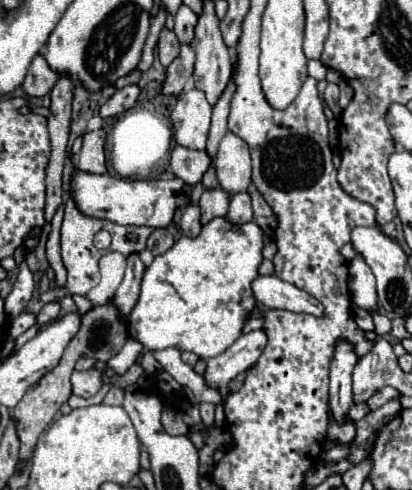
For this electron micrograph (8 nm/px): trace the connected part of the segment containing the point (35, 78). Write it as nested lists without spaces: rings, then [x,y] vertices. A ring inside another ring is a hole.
[[[39,54],[33,62],[31,68],[27,72],[27,78],[23,82],[23,90],[27,96],[35,96],[35,98],[43,98],[51,92],[51,88],[55,86],[55,82],[59,80],[59,76],[47,66],[43,54]]]

